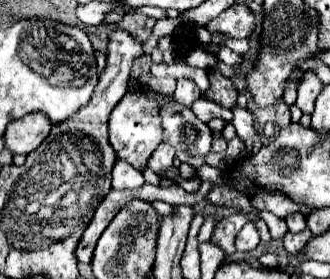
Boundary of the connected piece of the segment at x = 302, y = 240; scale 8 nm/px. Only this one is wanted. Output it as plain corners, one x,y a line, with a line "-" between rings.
308,229
300,231
300,233
286,233
284,235
284,249
288,253
300,253
306,247
310,237
312,237
312,233

